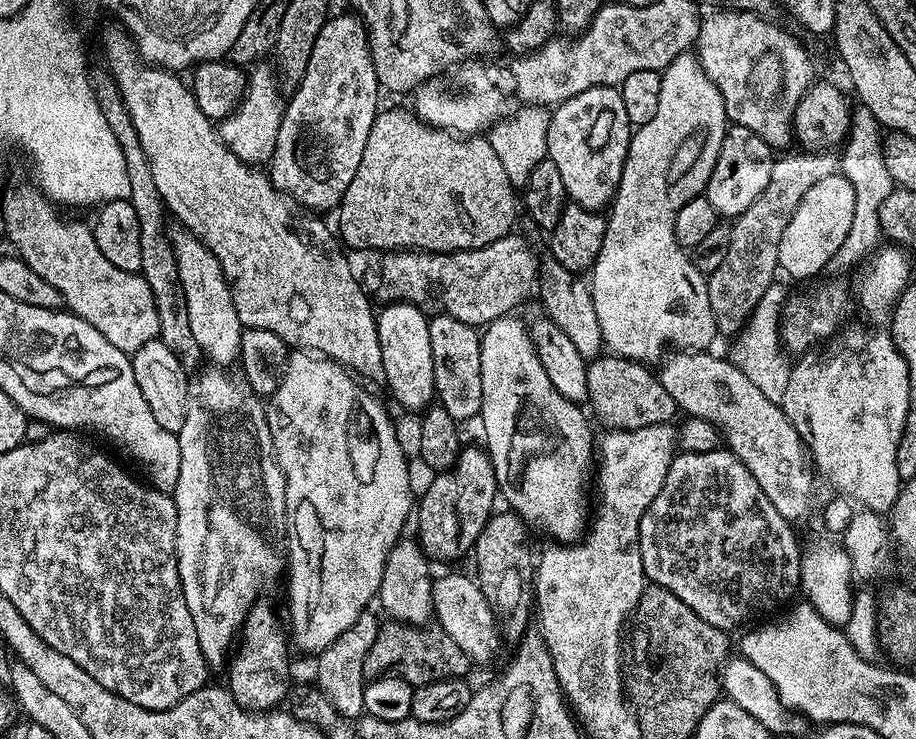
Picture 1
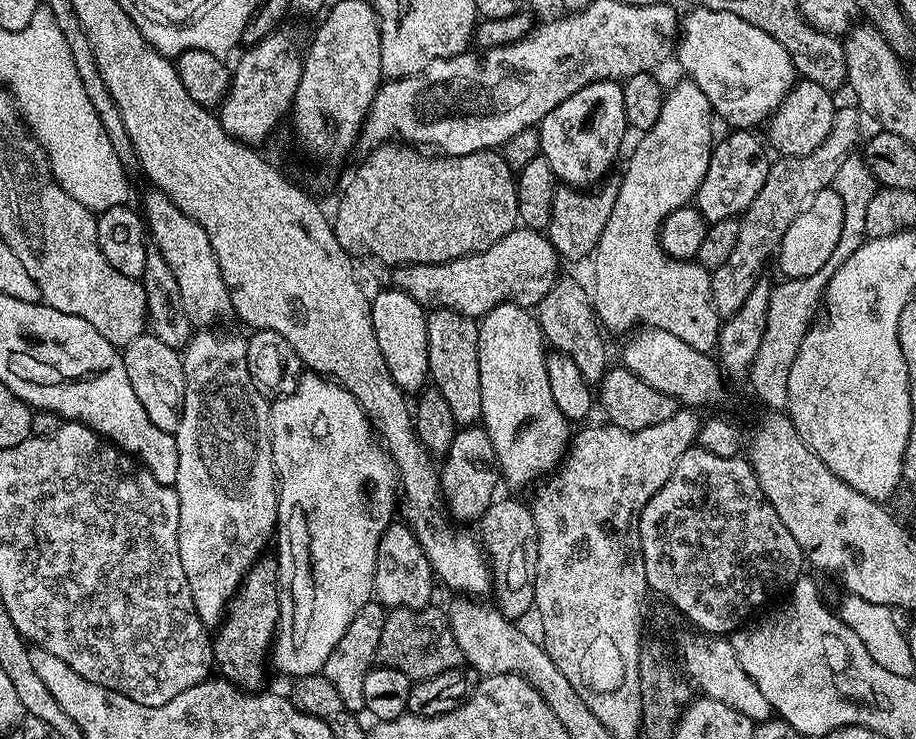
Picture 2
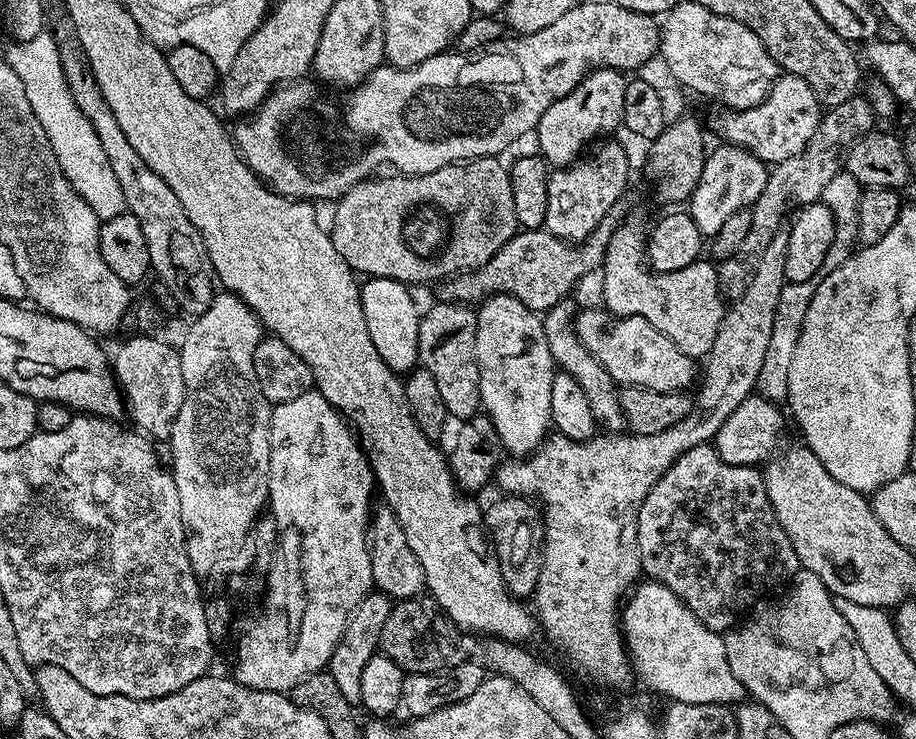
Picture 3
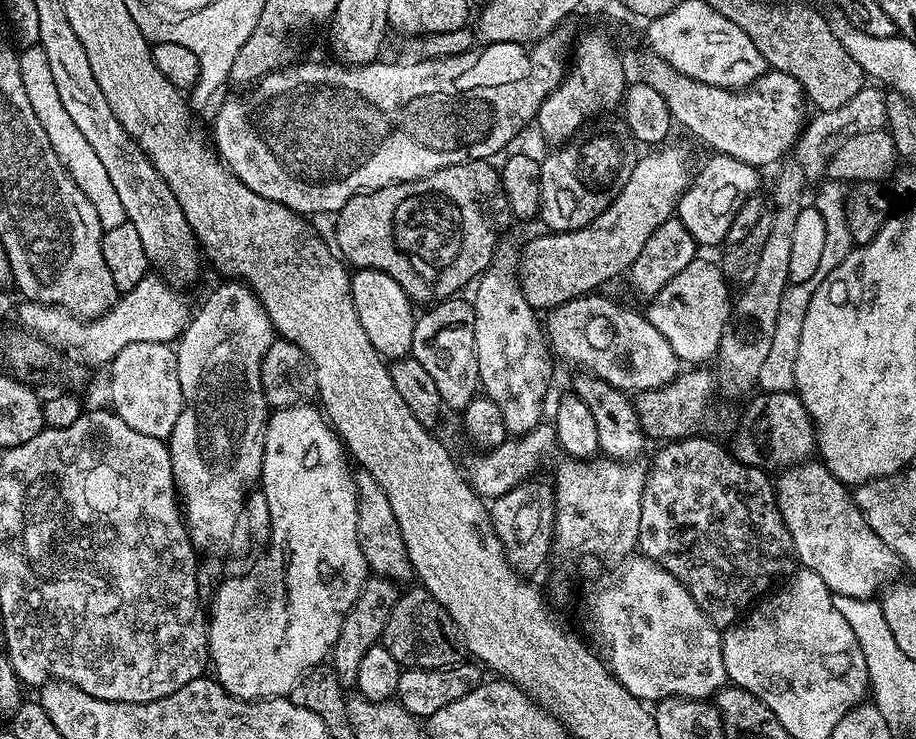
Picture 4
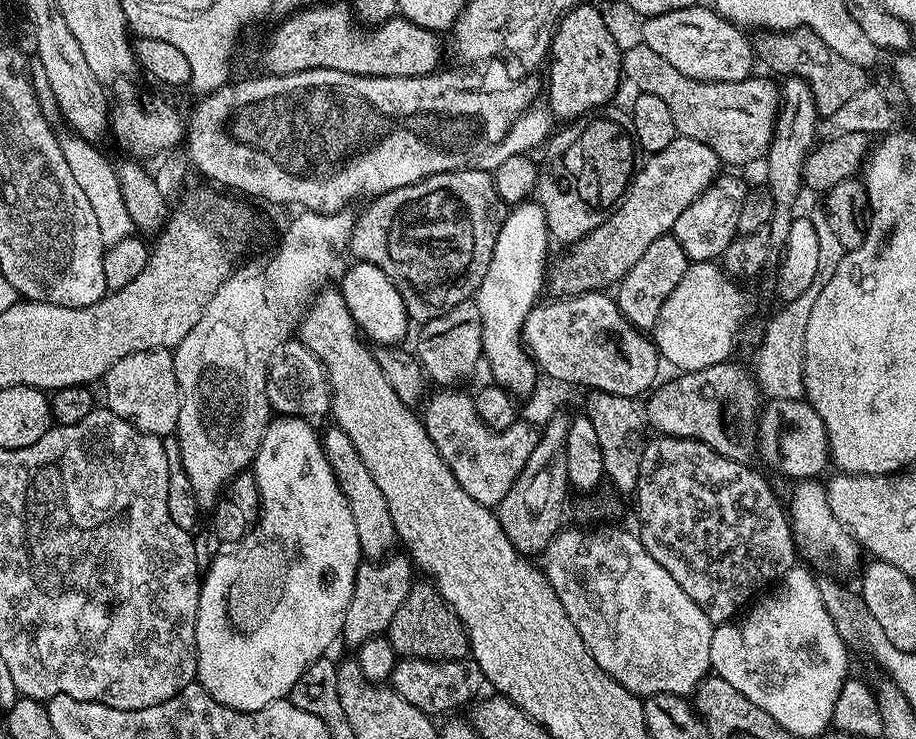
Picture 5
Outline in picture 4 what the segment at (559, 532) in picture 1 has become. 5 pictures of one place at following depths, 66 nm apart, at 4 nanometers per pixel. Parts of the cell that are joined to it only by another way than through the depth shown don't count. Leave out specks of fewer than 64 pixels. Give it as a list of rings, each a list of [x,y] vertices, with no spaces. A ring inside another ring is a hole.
[[[501,247],[497,251],[491,266],[483,276],[475,281],[476,297],[470,303],[474,310],[474,346],[478,354],[478,374],[483,395],[498,402],[498,410],[502,414],[502,422],[510,434],[523,434],[542,423],[540,416],[544,412],[544,395],[548,392],[548,379],[552,376],[553,357],[546,339],[542,324],[536,321],[537,309],[526,302],[517,279],[517,249]]]

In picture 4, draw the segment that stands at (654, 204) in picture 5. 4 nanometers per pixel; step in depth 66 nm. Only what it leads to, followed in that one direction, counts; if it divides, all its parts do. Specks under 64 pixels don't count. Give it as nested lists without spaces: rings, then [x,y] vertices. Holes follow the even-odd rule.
[[[673,142],[665,143],[655,150],[648,150],[644,157],[633,163],[630,170],[630,178],[622,186],[622,190],[612,199],[612,204],[594,222],[590,222],[585,228],[579,228],[573,232],[553,232],[545,231],[545,236],[536,236],[528,245],[524,252],[518,256],[518,279],[520,289],[530,302],[530,306],[537,310],[551,310],[557,308],[559,304],[565,304],[576,299],[577,296],[587,296],[595,293],[603,284],[611,282],[615,276],[623,277],[631,268],[634,258],[642,254],[642,246],[646,246],[646,238],[662,226],[662,222],[673,219],[676,210],[676,201],[680,195],[688,189],[688,185],[694,175],[694,164],[688,161],[688,152],[684,148],[679,148]]]

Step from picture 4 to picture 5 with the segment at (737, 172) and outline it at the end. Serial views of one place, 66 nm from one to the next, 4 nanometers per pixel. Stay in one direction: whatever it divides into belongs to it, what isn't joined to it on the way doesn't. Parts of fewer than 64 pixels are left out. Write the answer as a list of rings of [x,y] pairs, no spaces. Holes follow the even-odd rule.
[[[726,176],[719,182],[713,183],[712,187],[703,196],[697,198],[693,204],[686,206],[686,210],[682,210],[682,214],[678,214],[678,222],[674,222],[671,235],[675,236],[677,242],[682,246],[682,250],[687,254],[689,261],[719,261],[724,255],[726,246],[730,246],[730,242],[735,240],[738,235],[736,231],[738,226],[738,210],[742,210],[742,198],[746,191],[746,184],[743,184],[736,176]]]

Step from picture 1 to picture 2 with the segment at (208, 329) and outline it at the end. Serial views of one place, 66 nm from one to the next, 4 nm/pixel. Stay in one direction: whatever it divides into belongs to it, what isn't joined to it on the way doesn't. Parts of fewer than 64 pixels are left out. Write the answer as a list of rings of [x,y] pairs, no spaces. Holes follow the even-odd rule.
[[[152,186],[144,196],[142,219],[146,225],[151,243],[160,251],[170,266],[171,273],[178,280],[178,290],[182,294],[182,306],[196,326],[216,326],[224,315],[232,312],[232,303],[226,282],[222,282],[222,270],[218,258],[206,238],[206,230],[198,226],[180,207],[159,188]]]

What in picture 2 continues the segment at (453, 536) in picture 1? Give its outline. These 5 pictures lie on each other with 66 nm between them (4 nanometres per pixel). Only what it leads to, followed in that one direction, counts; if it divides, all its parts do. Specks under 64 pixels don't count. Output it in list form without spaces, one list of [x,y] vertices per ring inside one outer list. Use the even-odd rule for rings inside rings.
[[[464,426],[457,431],[450,450],[439,465],[440,494],[444,497],[447,511],[460,522],[479,521],[484,512],[497,499],[496,487],[502,484],[500,463],[490,442],[490,434],[482,426]]]

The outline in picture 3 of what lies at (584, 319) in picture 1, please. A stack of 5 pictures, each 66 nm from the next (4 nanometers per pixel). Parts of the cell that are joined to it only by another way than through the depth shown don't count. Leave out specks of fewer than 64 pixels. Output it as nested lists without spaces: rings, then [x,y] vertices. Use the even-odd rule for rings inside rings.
[[[571,299],[559,300],[553,308],[549,308],[543,313],[544,329],[546,330],[546,342],[550,346],[550,354],[559,371],[570,374],[578,386],[582,386],[587,400],[590,401],[590,414],[596,419],[597,425],[605,433],[620,434],[625,431],[626,425],[622,414],[622,402],[620,401],[620,388],[616,380],[606,374],[606,366],[586,350],[586,346],[580,344],[580,339],[576,333],[576,313],[577,305],[571,304]]]

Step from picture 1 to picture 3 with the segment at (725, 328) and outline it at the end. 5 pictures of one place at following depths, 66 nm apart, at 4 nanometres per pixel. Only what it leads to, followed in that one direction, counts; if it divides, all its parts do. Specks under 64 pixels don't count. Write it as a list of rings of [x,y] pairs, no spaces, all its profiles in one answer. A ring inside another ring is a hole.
[[[867,95],[851,96],[842,106],[827,109],[820,117],[818,130],[814,130],[814,138],[802,150],[802,154],[794,154],[794,158],[786,158],[786,162],[775,165],[766,178],[766,186],[762,186],[762,194],[750,206],[750,231],[742,246],[738,246],[738,254],[719,261],[718,275],[721,293],[729,301],[738,299],[750,286],[750,278],[754,278],[754,270],[758,266],[758,258],[762,258],[762,250],[766,250],[770,238],[785,227],[784,215],[788,212],[788,203],[803,206],[817,203],[823,197],[830,178],[842,171],[845,156],[849,148],[868,132],[873,131],[877,123],[876,111],[870,106]]]

